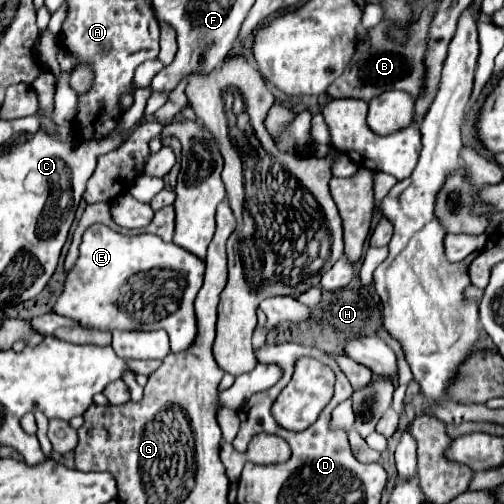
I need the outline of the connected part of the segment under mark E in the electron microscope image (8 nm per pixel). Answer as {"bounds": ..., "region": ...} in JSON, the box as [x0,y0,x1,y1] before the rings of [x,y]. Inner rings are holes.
{"bounds":[52,225,204,353],"region":[[[92,225],[84,233],[76,265],[70,271],[66,271],[64,289],[52,311],[72,321],[80,321],[78,325],[82,327],[86,325],[88,329],[100,329],[100,331],[164,329],[170,335],[172,353],[178,353],[188,349],[188,345],[192,345],[192,341],[196,339],[194,297],[200,291],[202,277],[204,277],[204,261],[200,261],[196,255],[184,251],[174,243],[166,243],[152,233],[122,235],[108,229],[106,225]]]}

